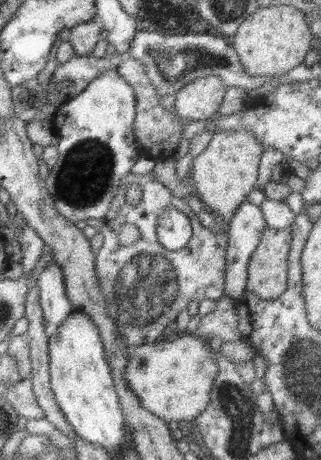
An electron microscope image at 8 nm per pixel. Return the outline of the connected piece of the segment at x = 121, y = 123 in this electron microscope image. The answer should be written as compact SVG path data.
M109 69L93 79L88 87L71 100L64 101L52 118L52 123L59 137L58 160L50 169L45 180L49 195L53 196L55 207L69 221L87 221L87 219L103 219L110 211L116 190L121 179L132 172L133 164L141 156L136 146L134 120L136 117L136 98L123 77L116 69Z

